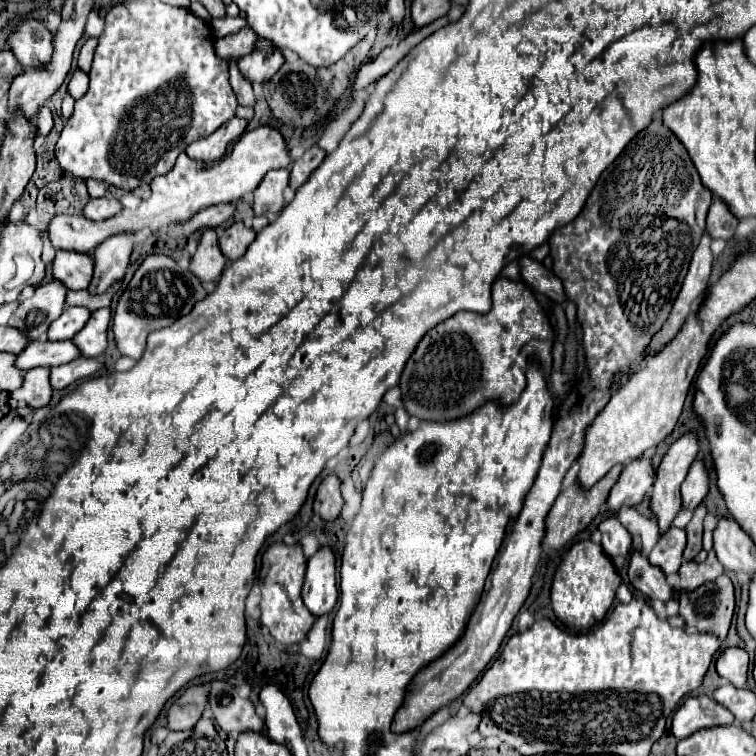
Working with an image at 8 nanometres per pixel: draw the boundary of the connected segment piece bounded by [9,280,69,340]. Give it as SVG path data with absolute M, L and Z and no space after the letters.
M61 280L37 286L33 298L27 298L17 306L9 318L9 326L19 328L33 340L45 340L49 324L63 314L67 292L69 288Z

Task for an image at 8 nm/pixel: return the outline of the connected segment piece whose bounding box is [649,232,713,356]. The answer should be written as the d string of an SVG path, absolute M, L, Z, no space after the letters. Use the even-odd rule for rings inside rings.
M705 232L697 250L693 252L693 260L691 260L691 266L689 266L689 272L685 276L685 282L683 282L683 288L673 304L673 310L671 310L671 318L663 324L663 330L655 336L653 340L653 348L649 356L653 356L661 346L665 346L665 342L669 342L675 332L679 332L679 328L683 326L685 318L689 316L691 312L691 304L695 300L699 300L709 284L709 274L711 274L711 264L713 264L713 254L711 254L711 238L709 234Z

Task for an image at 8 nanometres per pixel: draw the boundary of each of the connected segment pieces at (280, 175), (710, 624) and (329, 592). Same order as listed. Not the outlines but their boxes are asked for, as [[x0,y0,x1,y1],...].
[[253,170,289,216],[679,574,735,640],[303,546,339,616]]

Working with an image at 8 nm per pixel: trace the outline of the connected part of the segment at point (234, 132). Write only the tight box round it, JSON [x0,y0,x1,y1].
[185,116,249,162]

